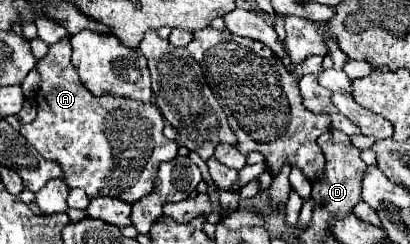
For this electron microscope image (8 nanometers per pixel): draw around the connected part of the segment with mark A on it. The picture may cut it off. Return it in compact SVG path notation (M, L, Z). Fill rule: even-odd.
M69 37L49 45L49 53L37 63L37 73L41 75L37 117L21 127L21 135L39 155L61 165L67 187L81 187L89 197L121 197L129 205L149 195L159 165L175 159L179 149L175 141L163 135L165 119L161 111L137 99L113 97L111 93L95 97L89 93L71 63Z

